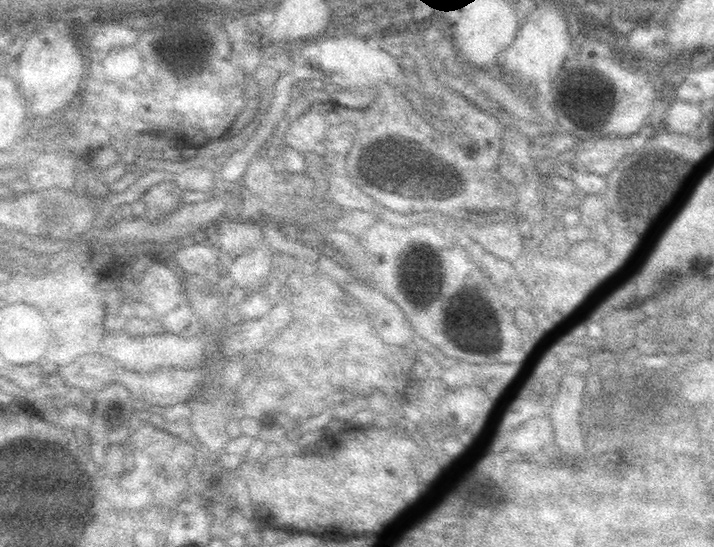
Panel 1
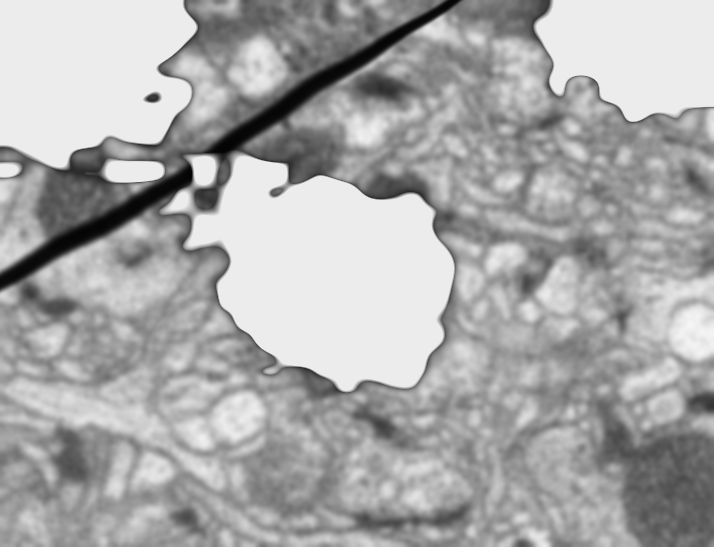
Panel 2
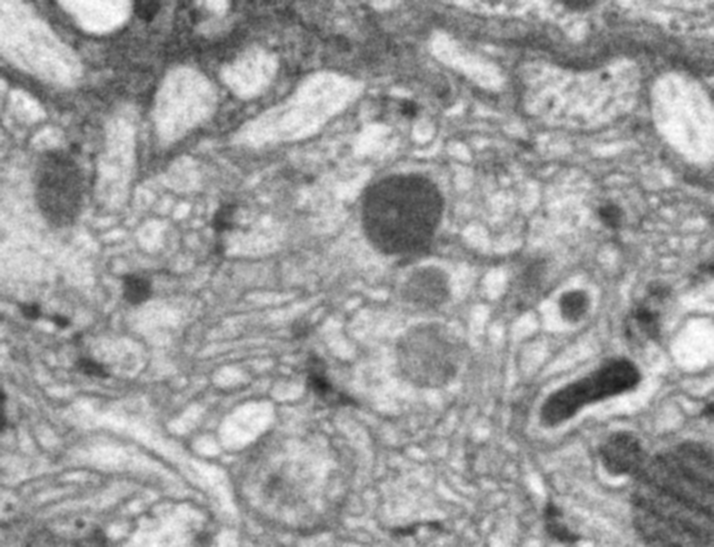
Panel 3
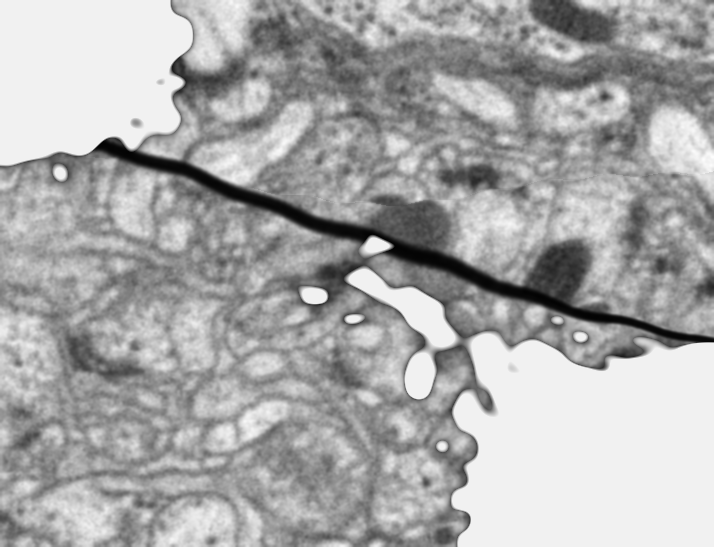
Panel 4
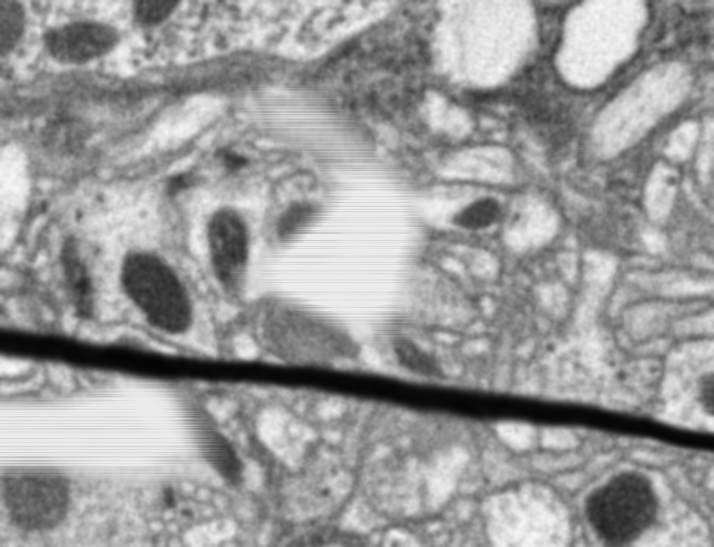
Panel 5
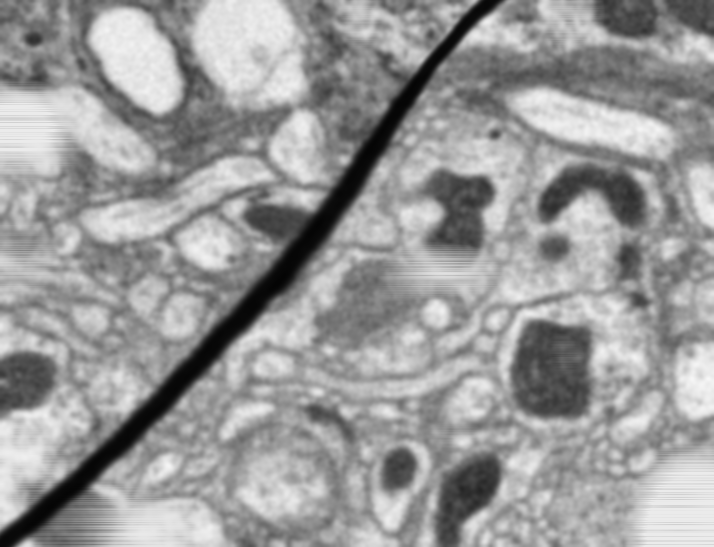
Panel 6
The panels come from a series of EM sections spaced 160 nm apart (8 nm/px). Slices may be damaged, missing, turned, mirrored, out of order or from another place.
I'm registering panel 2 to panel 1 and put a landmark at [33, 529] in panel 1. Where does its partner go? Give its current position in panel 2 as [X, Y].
[686, 521]

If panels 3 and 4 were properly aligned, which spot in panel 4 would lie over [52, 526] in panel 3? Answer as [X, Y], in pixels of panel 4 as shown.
[67, 518]

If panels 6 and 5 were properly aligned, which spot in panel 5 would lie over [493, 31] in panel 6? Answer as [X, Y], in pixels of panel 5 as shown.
[202, 58]

